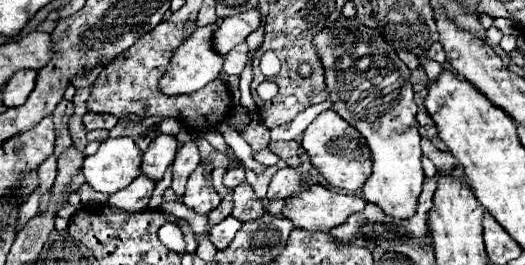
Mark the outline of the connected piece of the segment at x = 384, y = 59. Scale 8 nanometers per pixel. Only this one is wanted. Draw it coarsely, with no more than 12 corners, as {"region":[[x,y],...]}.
{"region":[[360,19],[316,35],[332,109],[374,159],[366,201],[416,213],[410,69]]}

